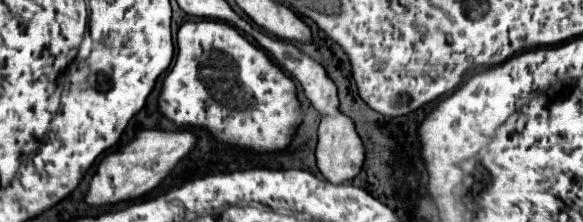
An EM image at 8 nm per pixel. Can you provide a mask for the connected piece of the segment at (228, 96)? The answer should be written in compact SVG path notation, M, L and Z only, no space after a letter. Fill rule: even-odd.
M217 20L185 22L177 34L179 56L173 70L165 76L157 100L157 110L179 128L203 128L217 144L243 148L245 152L265 154L285 150L301 124L301 102L293 78L275 66L261 48L243 38L233 26Z

